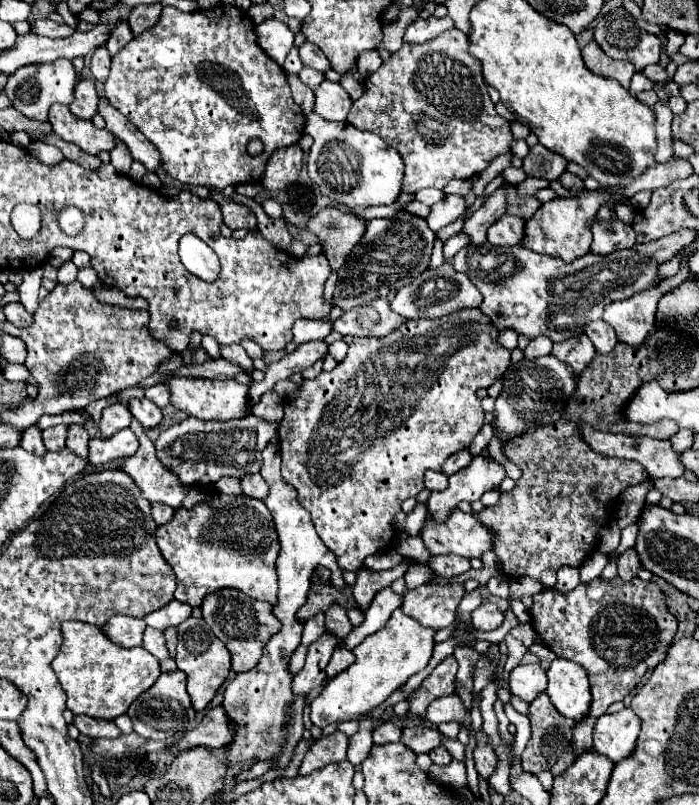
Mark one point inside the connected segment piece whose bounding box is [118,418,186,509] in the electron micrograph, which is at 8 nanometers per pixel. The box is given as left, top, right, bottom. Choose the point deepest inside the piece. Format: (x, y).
(158, 485)

